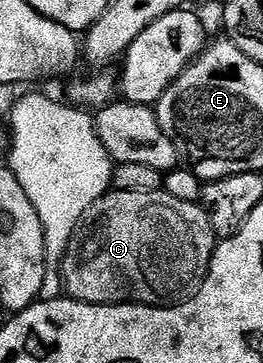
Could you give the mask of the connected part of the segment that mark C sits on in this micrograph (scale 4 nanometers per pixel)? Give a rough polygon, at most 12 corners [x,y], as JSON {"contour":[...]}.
{"contour":[[110,190],[61,259],[68,299],[172,308],[219,238],[200,203]]}

